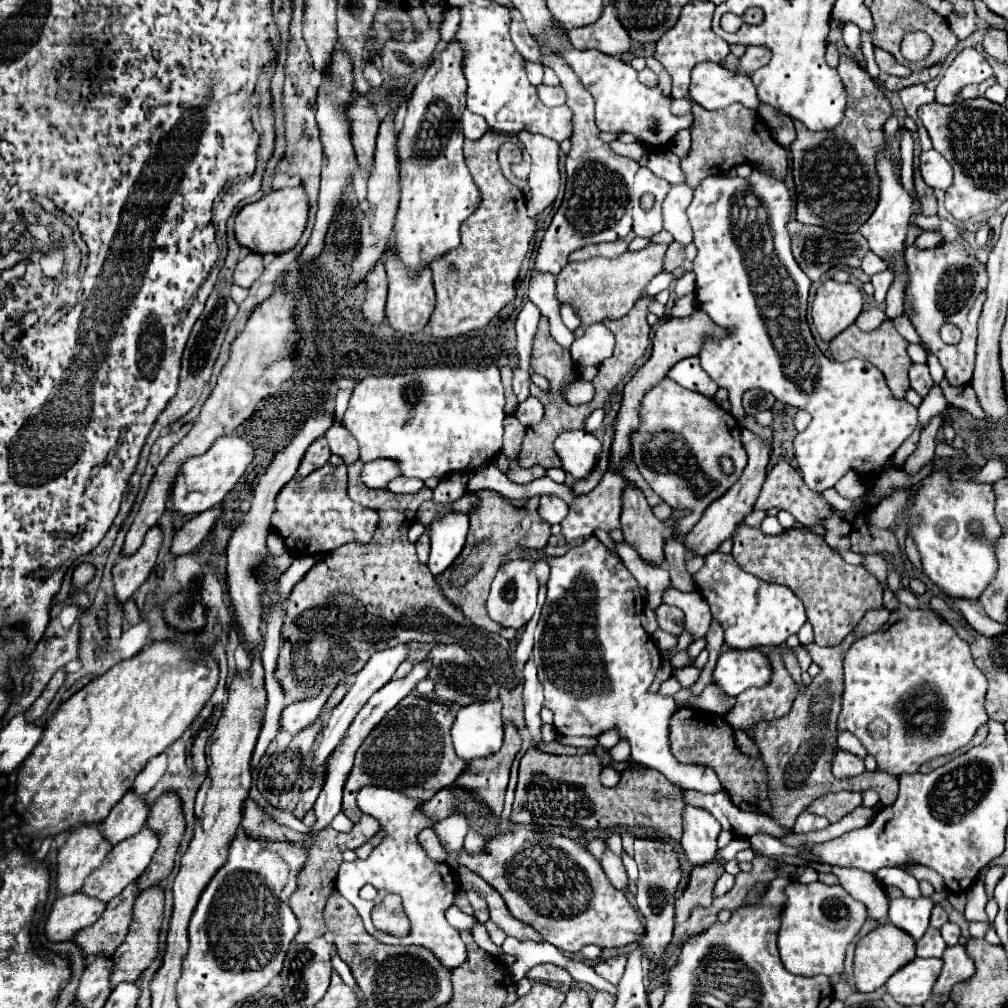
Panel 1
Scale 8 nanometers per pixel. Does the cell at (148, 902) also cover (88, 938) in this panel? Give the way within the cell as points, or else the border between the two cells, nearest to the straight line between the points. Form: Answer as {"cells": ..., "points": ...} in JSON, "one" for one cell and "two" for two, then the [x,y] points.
{"cells":"two","points":[[112,956],[121,946],[121,943],[125,941],[126,934],[129,932],[130,920],[133,920],[133,907],[139,893]]}

